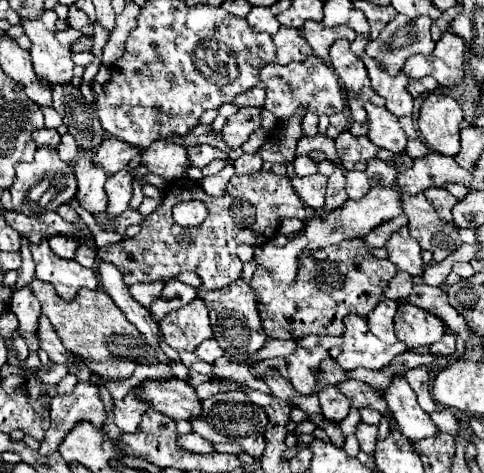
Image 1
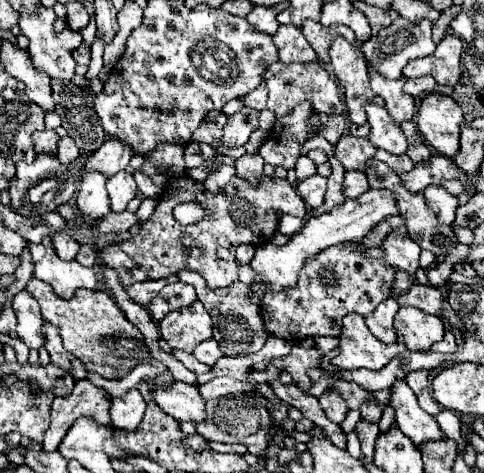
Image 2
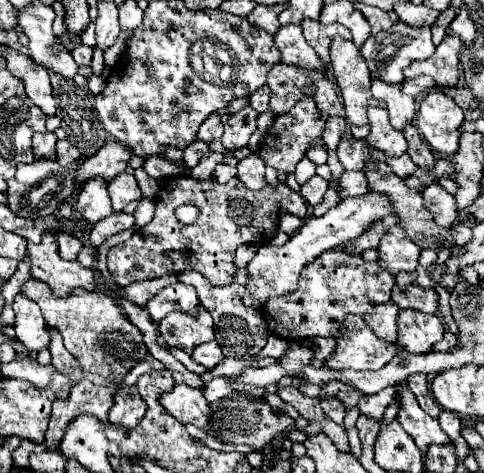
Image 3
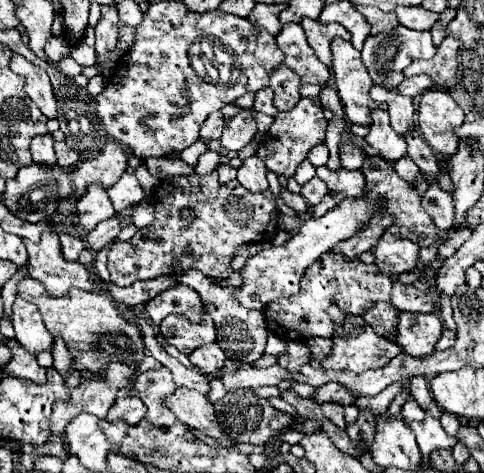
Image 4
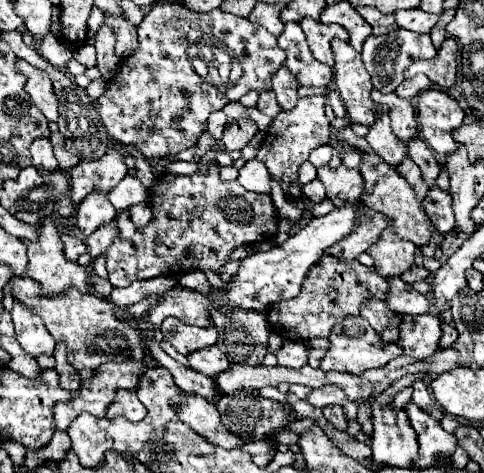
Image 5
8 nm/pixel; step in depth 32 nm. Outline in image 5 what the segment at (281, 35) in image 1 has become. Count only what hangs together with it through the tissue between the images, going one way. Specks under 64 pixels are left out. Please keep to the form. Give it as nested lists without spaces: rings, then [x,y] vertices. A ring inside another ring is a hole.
[[[288,22],[284,34],[278,38],[278,46],[286,52],[284,66],[292,72],[298,86],[328,88],[328,84],[332,82],[334,72],[332,72],[330,66],[318,62],[310,54],[300,24]]]

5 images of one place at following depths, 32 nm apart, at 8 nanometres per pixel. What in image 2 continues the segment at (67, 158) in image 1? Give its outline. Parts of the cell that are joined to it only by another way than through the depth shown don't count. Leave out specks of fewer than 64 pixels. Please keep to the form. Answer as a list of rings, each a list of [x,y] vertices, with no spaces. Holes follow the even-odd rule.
[[[60,138],[58,140],[58,160],[62,162],[62,164],[72,164],[78,156],[80,156],[80,152],[78,152],[78,148],[76,148],[76,144],[72,142],[72,138]]]

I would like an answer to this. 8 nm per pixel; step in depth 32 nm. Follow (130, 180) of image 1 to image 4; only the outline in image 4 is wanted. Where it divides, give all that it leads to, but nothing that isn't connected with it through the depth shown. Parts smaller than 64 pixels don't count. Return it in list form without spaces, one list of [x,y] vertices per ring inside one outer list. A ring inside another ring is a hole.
[[[126,172],[110,190],[108,190],[108,198],[114,206],[116,212],[132,206],[132,204],[138,204],[142,202],[146,196],[144,196],[144,190],[142,186],[138,184],[138,178],[130,172]]]

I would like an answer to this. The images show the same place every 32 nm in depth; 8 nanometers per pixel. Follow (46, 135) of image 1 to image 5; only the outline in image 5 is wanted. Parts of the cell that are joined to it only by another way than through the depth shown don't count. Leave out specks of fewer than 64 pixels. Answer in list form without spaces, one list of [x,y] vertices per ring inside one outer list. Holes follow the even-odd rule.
[[[46,138],[34,140],[32,146],[30,146],[30,152],[32,152],[32,164],[38,172],[56,172],[58,162],[52,154],[50,140],[46,140]]]

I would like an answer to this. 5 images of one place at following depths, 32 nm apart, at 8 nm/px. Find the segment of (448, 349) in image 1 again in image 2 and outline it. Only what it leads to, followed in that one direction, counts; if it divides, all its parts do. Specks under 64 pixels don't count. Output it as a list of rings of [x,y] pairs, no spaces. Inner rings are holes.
[[[446,330],[444,338],[442,338],[440,342],[436,342],[436,344],[432,346],[432,350],[434,350],[434,352],[454,352],[454,350],[456,350],[456,338],[454,338],[454,334],[452,334],[450,330]]]

